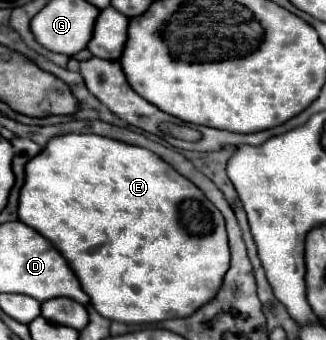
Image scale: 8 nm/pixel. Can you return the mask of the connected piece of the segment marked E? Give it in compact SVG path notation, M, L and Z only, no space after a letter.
M93 133L53 137L25 167L19 219L47 237L69 261L91 305L121 323L155 323L189 317L219 291L229 269L229 241L221 211L153 151Z

